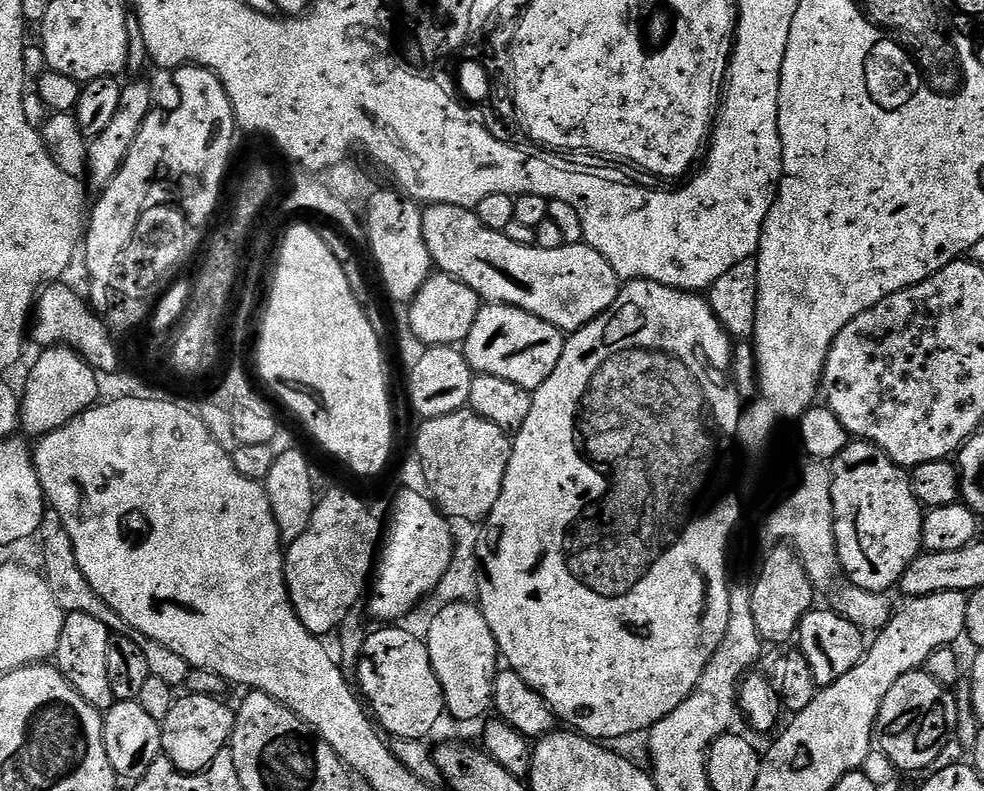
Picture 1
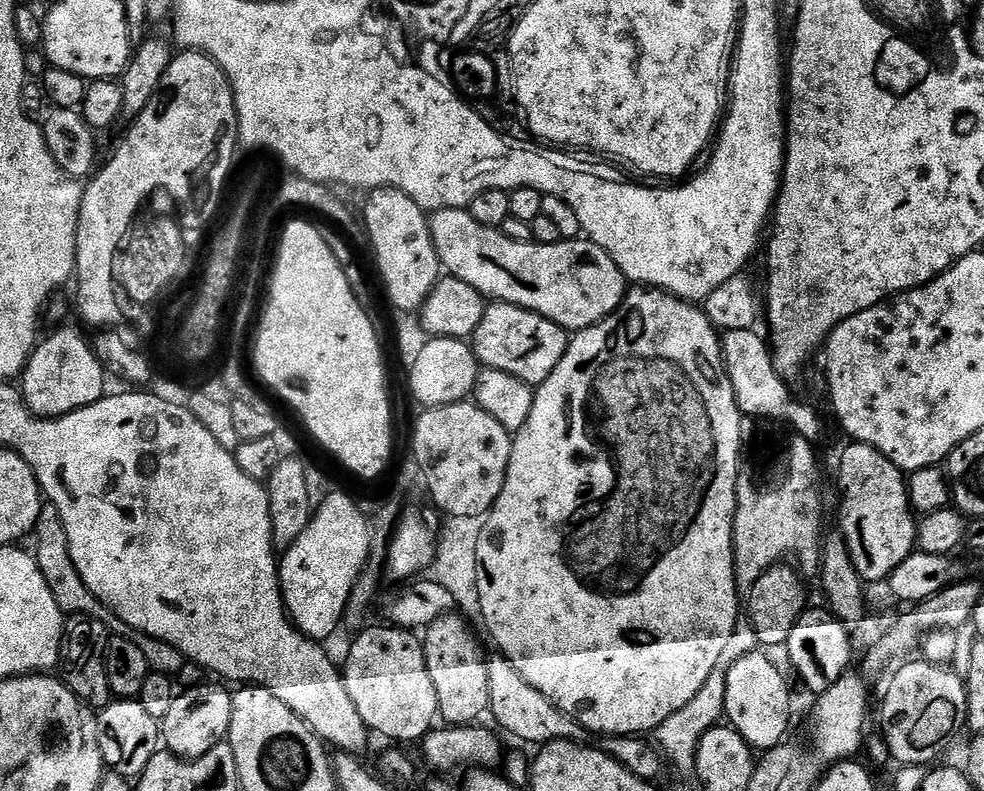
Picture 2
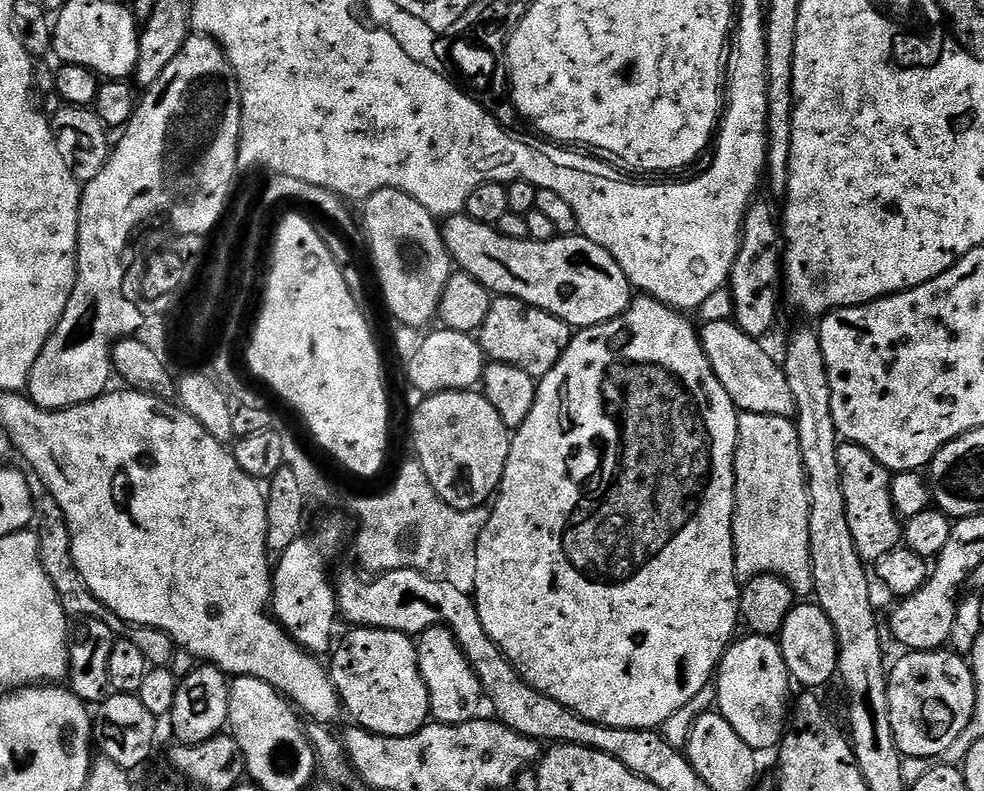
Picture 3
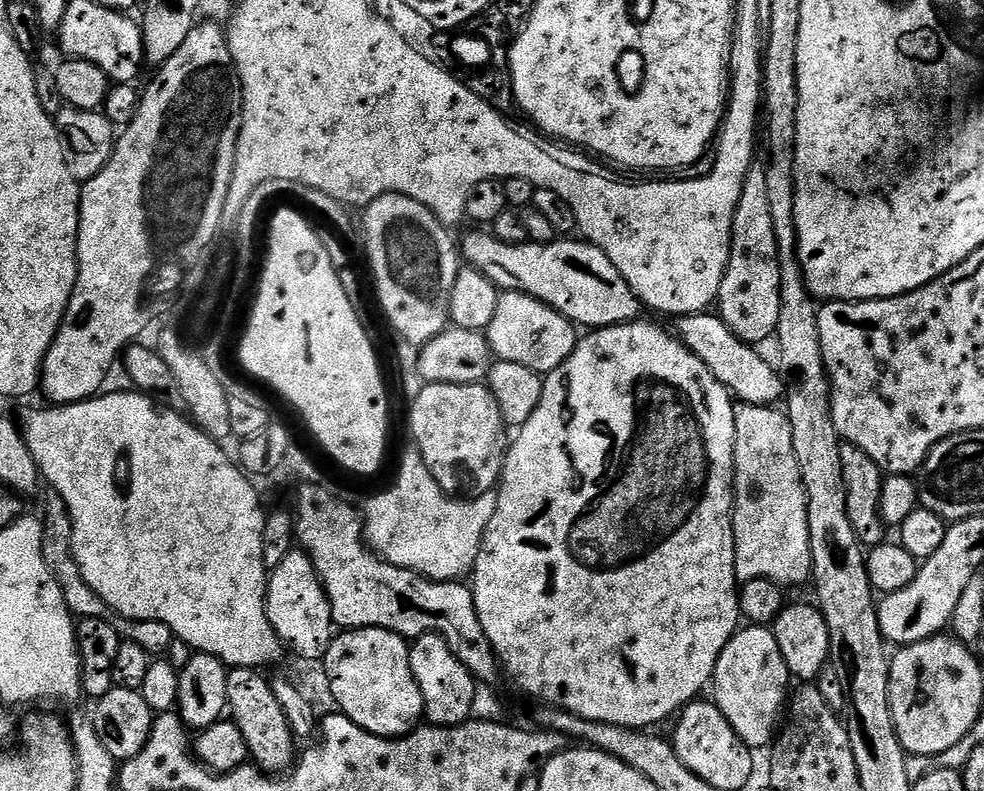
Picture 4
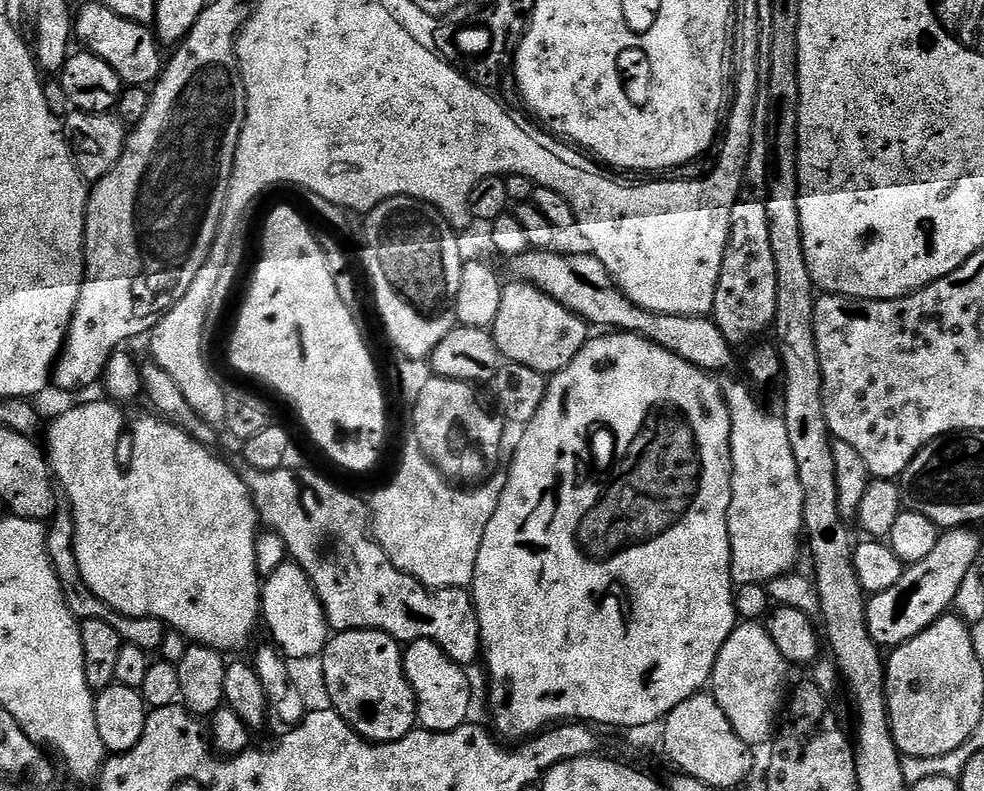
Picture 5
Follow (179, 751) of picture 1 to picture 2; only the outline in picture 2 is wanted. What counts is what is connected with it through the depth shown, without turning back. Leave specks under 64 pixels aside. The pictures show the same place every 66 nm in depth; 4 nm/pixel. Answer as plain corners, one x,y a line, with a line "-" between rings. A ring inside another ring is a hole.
203,682
195,688
183,689
174,698
174,706
170,706
170,710
162,722
162,744
167,751
172,752
175,756
181,756
183,760
197,760
202,758
202,754
210,754
210,750
214,750
214,746
227,741
230,730
230,714
232,713
232,692
224,689
223,683
220,684

